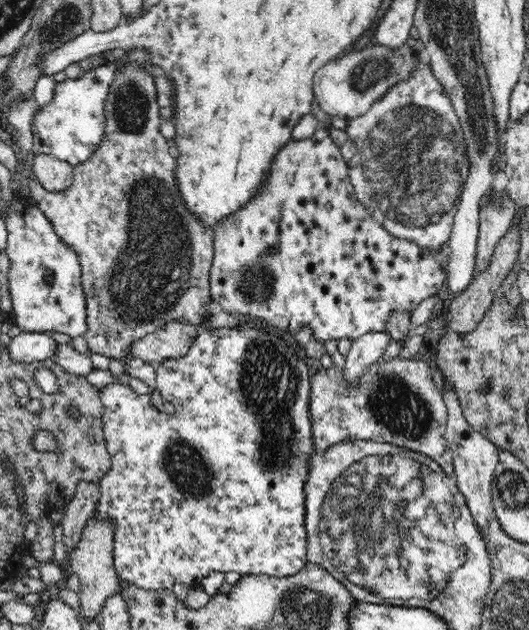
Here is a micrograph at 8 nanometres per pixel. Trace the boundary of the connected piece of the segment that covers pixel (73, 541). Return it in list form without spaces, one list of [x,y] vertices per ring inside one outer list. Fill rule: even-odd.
[[[84,480],[79,481],[74,497],[63,508],[61,527],[63,542],[68,552],[77,548],[82,539],[84,526],[92,517],[100,495],[99,484]]]

